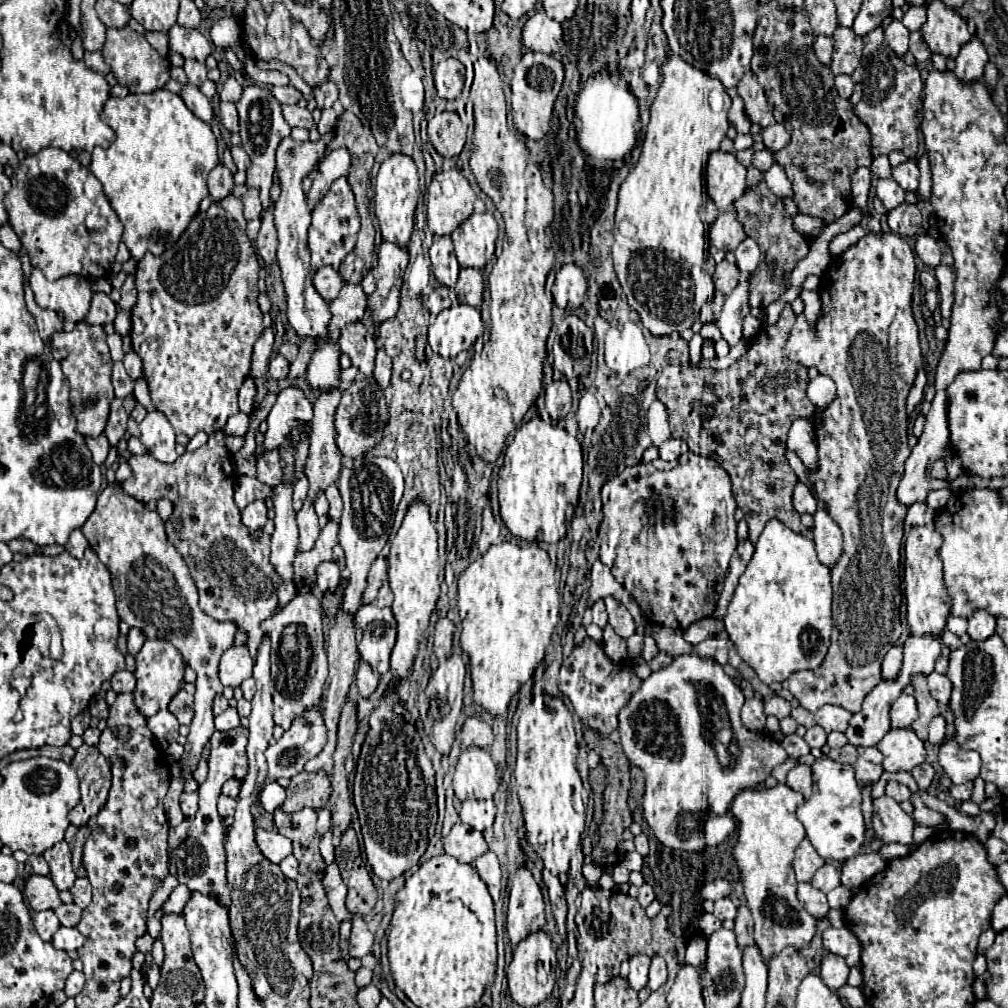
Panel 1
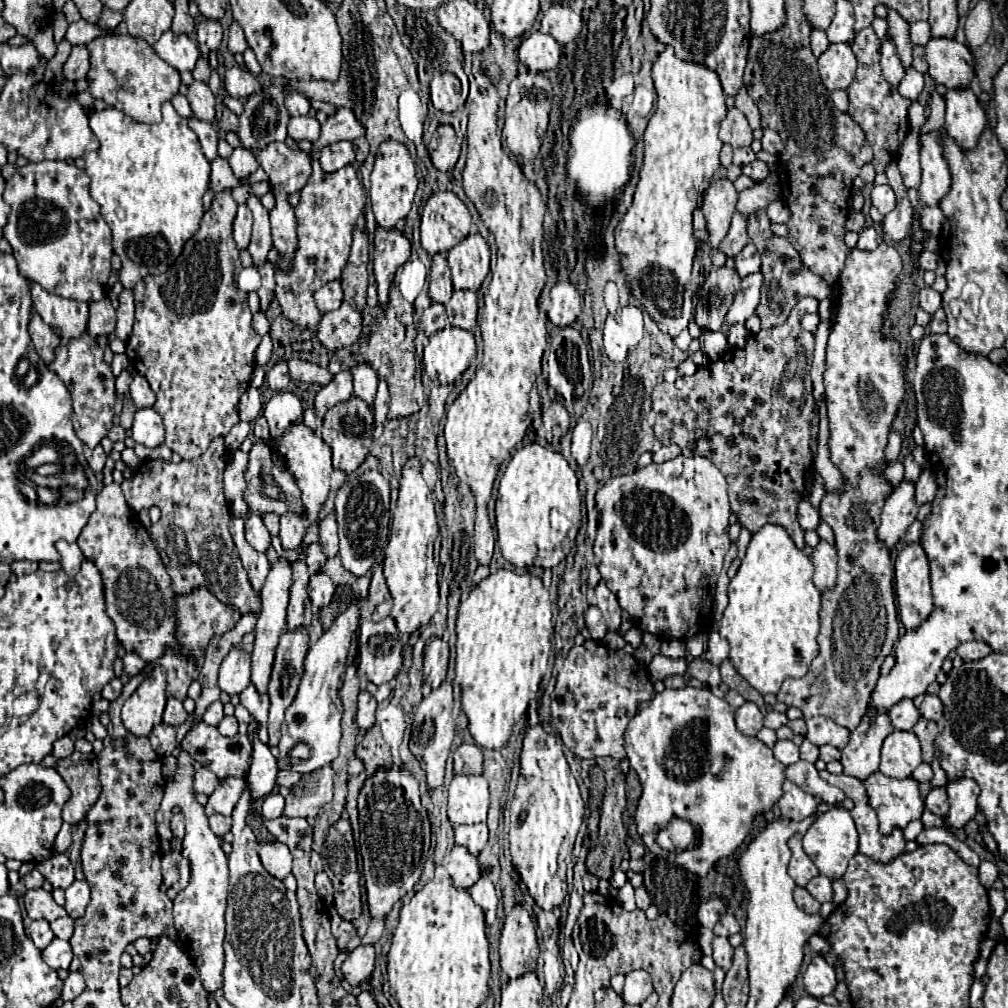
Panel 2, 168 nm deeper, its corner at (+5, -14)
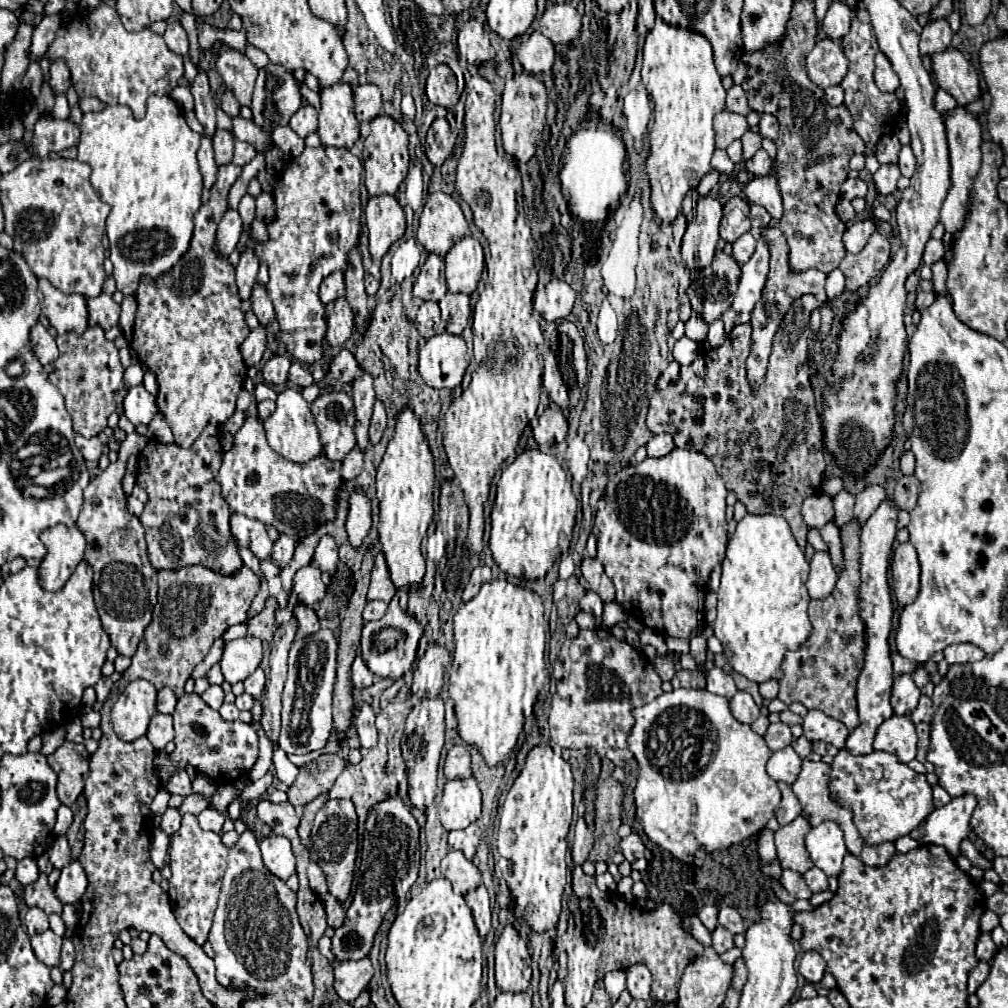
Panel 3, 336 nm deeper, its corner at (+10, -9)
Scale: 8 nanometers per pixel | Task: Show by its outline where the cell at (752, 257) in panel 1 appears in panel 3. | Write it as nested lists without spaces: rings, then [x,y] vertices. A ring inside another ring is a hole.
[[[748,231],[748,233],[744,233],[742,237],[738,237],[734,243],[734,259],[740,263],[740,265],[744,265],[750,257],[752,257],[752,253],[754,253],[754,247],[756,247],[756,237]]]

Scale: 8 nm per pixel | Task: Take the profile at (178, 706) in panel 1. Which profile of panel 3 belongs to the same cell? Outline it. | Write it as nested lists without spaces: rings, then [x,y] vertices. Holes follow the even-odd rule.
[[[168,687],[160,689],[156,699],[158,699],[158,701],[156,701],[156,709],[158,709],[160,713],[172,713],[172,711],[174,711],[174,707],[176,707],[176,697],[174,697],[172,689],[168,689]]]

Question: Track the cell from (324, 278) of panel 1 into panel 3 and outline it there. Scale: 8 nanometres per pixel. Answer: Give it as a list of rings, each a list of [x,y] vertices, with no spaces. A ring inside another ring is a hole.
[[[334,271],[322,281],[320,299],[326,305],[326,303],[330,303],[330,301],[334,301],[334,299],[338,299],[342,295],[344,295],[344,273],[342,271]]]

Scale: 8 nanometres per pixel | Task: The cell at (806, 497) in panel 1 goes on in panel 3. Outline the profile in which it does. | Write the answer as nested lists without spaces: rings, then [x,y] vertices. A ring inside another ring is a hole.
[[[824,493],[806,497],[806,501],[802,505],[802,515],[804,515],[804,521],[806,521],[808,527],[822,529],[834,517],[832,499],[828,495],[824,495]]]

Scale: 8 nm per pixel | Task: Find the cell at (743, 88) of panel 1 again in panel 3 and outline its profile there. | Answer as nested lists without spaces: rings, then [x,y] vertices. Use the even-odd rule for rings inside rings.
[[[732,85],[730,91],[728,91],[728,97],[726,97],[726,109],[732,111],[732,113],[740,113],[740,115],[748,115],[750,113],[750,107],[748,107],[748,101],[746,101],[746,93],[740,85]]]

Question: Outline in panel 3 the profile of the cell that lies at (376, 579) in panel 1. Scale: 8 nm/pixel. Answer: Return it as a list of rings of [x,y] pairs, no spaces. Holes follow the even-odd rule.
[[[382,553],[376,555],[376,563],[372,569],[372,579],[370,579],[370,589],[368,589],[368,599],[380,599],[384,603],[390,603],[390,599],[396,595],[396,587],[390,579],[386,559]]]

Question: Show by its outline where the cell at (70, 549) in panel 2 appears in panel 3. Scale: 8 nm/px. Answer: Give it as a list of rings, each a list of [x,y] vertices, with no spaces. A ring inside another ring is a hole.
[[[60,523],[42,531],[40,539],[48,551],[38,567],[40,585],[46,591],[60,591],[78,563],[84,559],[86,537],[82,531],[78,531],[76,525],[66,527]]]

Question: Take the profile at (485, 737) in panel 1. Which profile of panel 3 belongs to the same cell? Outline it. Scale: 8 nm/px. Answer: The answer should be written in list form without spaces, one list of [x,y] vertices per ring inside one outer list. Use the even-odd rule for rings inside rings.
[[[456,745],[448,751],[446,763],[444,763],[444,775],[446,775],[446,779],[466,779],[472,775],[468,747]]]

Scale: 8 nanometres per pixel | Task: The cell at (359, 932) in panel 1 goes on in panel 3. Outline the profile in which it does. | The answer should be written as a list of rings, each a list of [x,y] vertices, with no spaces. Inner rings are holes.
[[[370,959],[362,961],[342,961],[334,967],[334,991],[346,1003],[352,1003],[362,991],[366,991],[372,979]]]

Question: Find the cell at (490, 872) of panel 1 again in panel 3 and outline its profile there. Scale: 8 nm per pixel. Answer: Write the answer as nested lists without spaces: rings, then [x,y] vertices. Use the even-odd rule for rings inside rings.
[[[480,885],[478,889],[470,891],[464,899],[466,899],[466,903],[470,905],[470,909],[474,913],[474,921],[476,921],[476,927],[480,931],[480,937],[486,939],[486,935],[492,929],[492,925],[490,925],[490,901],[488,901],[486,887]]]

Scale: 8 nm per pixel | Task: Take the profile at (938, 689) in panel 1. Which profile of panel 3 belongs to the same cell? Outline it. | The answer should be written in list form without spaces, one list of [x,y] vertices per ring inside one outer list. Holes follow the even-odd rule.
[[[922,695],[922,697],[920,697],[918,707],[910,713],[910,719],[912,719],[914,723],[930,723],[930,721],[932,721],[932,717],[934,717],[932,701],[930,701],[930,697]]]

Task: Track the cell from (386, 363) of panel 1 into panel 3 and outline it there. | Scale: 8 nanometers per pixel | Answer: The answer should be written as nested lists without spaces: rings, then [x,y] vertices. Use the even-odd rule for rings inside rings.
[[[380,401],[374,403],[374,415],[372,415],[372,423],[370,423],[370,443],[376,445],[380,443],[380,437],[386,429],[386,411],[384,405]]]

